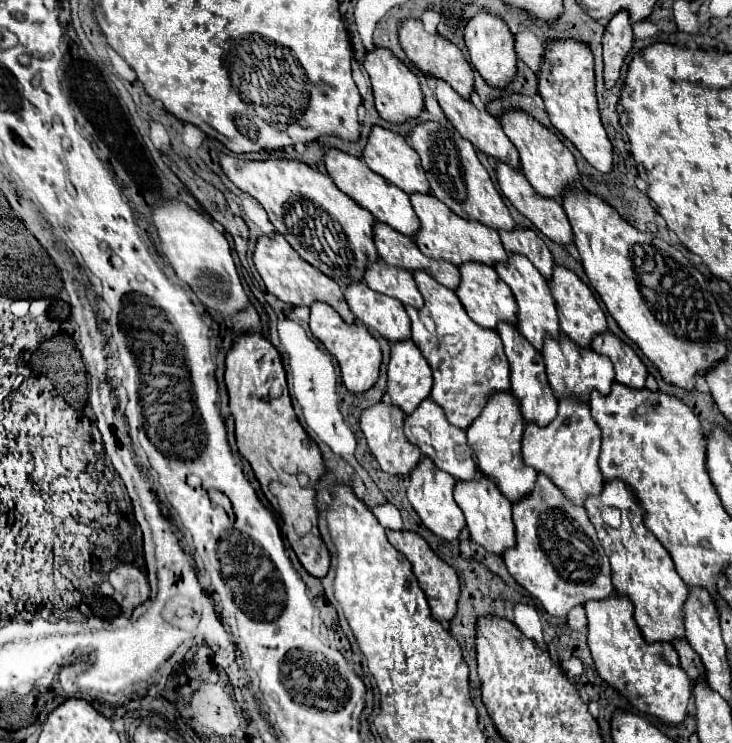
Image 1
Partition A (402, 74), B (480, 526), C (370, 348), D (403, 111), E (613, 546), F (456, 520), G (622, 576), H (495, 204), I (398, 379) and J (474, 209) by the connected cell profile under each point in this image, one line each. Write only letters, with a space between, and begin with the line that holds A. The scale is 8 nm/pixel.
A D
B
C
E G
F
H J
I

